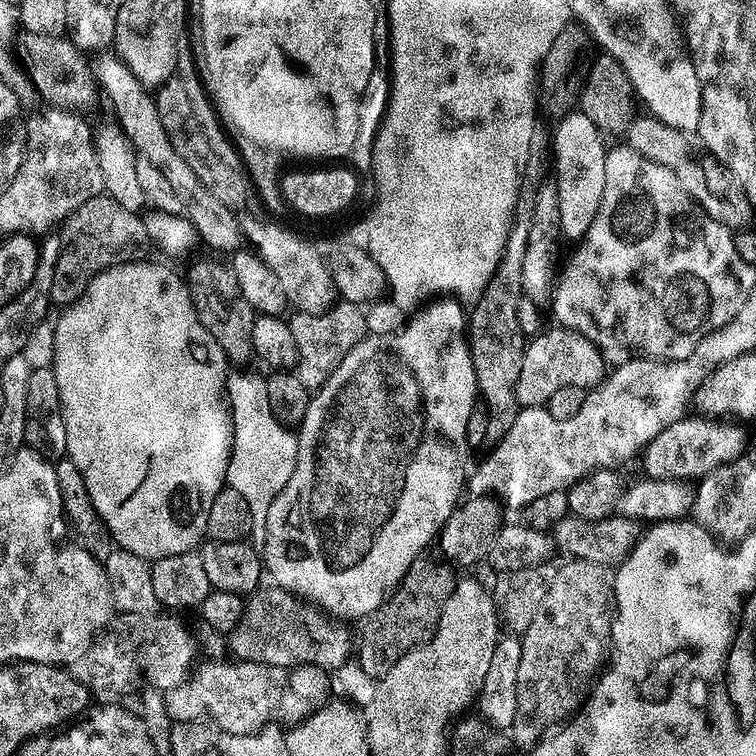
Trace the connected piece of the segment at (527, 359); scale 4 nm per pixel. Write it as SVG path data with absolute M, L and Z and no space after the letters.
M552 326L549 332L536 336L524 345L522 371L516 383L516 402L520 408L538 408L547 405L550 394L562 386L578 386L591 390L605 379L604 356L590 338L572 328Z

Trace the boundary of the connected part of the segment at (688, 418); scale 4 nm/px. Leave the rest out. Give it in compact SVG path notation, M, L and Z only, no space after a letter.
M685 415L678 422L672 423L647 445L642 459L646 468L645 475L649 479L662 477L688 480L692 476L700 478L721 464L739 459L745 453L743 450L746 446L746 434L740 425L716 416L692 415Z

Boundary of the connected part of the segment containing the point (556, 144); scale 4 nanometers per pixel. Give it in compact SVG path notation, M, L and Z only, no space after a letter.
M579 110L559 117L555 124L556 128L552 132L552 155L558 210L562 214L560 230L567 239L569 236L572 242L576 242L584 236L602 202L602 190L606 186L606 136Z

